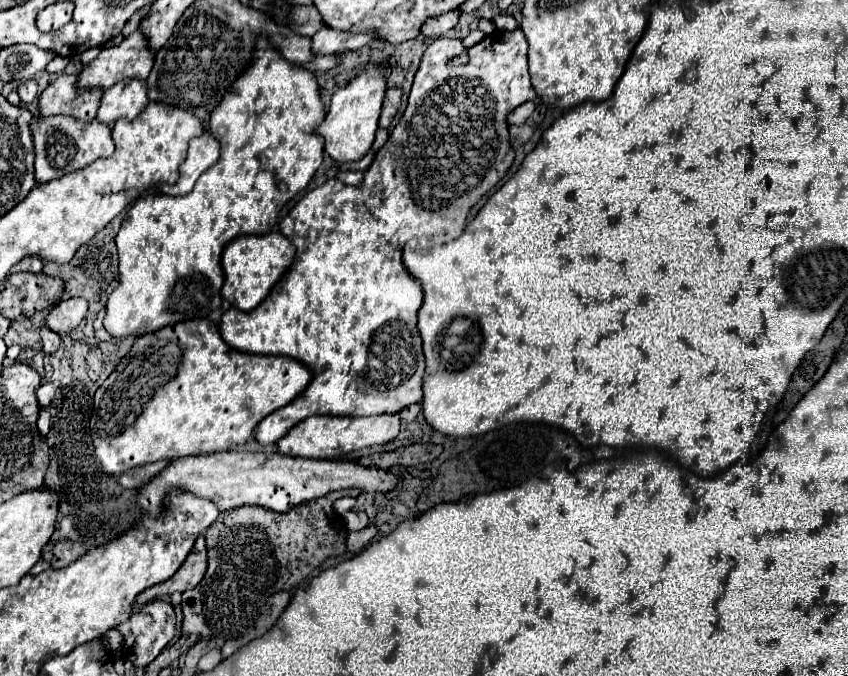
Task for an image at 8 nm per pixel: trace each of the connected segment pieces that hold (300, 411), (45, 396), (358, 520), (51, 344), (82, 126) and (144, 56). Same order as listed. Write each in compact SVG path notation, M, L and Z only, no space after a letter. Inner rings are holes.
M516 29L516 31L494 31L494 33L486 35L480 43L476 43L474 47L468 47L468 49L462 45L460 39L438 37L424 51L422 63L418 67L418 73L414 77L414 85L412 85L412 91L410 91L410 97L408 97L408 107L406 107L404 115L400 117L400 121L396 123L394 131L390 133L388 143L376 153L374 163L366 169L364 183L360 187L350 187L350 185L344 185L338 179L328 179L324 185L306 193L294 205L294 209L280 221L280 233L284 237L288 237L298 249L294 265L290 267L288 275L284 275L284 279L270 291L270 295L264 299L264 303L260 303L254 311L226 311L222 315L222 321L220 321L220 335L232 349L236 349L240 353L250 353L250 355L292 357L292 359L298 359L300 363L304 363L306 367L310 367L310 371L314 375L300 397L296 397L286 407L270 413L266 419L260 421L260 425L256 429L256 441L260 445L266 447L266 445L278 443L278 439L284 437L294 425L298 425L300 421L304 421L312 415L346 415L346 413L350 413L352 417L364 417L364 415L400 413L404 407L422 401L420 383L422 383L422 373L424 373L424 355L422 355L422 339L420 339L420 333L418 333L418 327L416 327L416 313L422 305L422 287L416 279L412 279L412 275L402 265L402 247L414 237L438 237L438 235L442 235L444 239L454 239L464 231L468 213L474 207L474 203L478 203L490 189L494 189L500 183L500 179L506 175L510 165L514 163L514 149L508 143L506 115L512 109L516 109L518 105L522 105L522 103L526 103L534 97L536 97L536 93L532 89L530 75L528 75L528 43L526 43L526 37L520 29ZM456 53L468 53L470 63L466 67L448 67L446 59L450 55L456 55Z
M46 381L46 383L36 391L36 397L38 397L40 407L50 405L50 401L52 401L52 397L54 397L54 393L56 393L58 387L60 387L60 383L56 383L56 381Z
M350 511L350 513L344 515L344 519L346 519L346 525L348 525L350 531L360 531L370 523L368 515L362 513L362 511Z
M42 327L40 329L40 337L42 337L42 345L44 345L42 351L46 355L52 355L58 349L58 345L60 345L60 337L54 331L50 331L48 327Z
M34 115L32 119L32 133L34 133L34 149L36 149L36 181L48 183L52 179L60 179L72 171L80 171L86 165L94 163L100 157L110 157L114 153L114 143L110 137L110 127L100 121L78 121L74 117L54 115L40 119Z
M134 31L120 45L106 45L92 63L84 65L82 73L78 75L76 85L80 89L86 89L86 91L90 91L90 89L106 91L108 87L112 87L112 85L116 85L120 81L128 81L128 79L136 79L136 77L146 79L150 75L150 71L152 71L152 65L154 65L154 57L148 51L146 37L140 31Z

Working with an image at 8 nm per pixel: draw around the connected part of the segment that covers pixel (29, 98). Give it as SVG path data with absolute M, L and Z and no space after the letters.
M32 79L32 81L26 81L24 85L18 87L18 93L20 93L20 99L22 103L32 103L38 95L38 83Z

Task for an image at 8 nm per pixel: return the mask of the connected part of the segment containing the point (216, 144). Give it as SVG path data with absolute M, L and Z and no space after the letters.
M206 129L200 137L190 141L188 159L180 165L180 179L176 185L166 187L162 191L170 195L186 195L192 191L198 177L210 169L220 159L220 141Z

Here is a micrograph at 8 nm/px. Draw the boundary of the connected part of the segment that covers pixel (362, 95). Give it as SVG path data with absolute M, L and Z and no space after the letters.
M374 67L366 73L354 77L346 87L340 87L332 95L330 109L326 113L324 123L318 127L318 133L326 139L324 151L336 161L358 161L362 159L374 143L374 135L378 129L378 117L382 109L384 95L388 91L388 79L382 67Z

